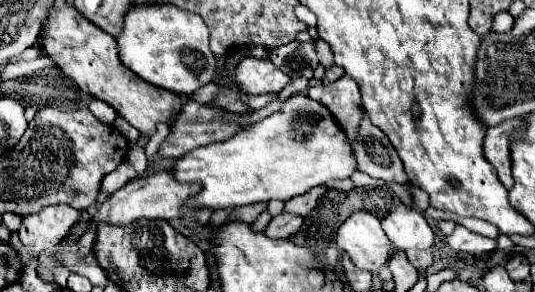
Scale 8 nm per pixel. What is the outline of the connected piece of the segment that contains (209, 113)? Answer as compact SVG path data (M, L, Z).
M185 101L177 119L171 125L171 133L159 145L159 157L183 157L187 151L193 151L195 147L225 141L243 129L239 125L221 121L219 117L223 113L227 111L209 105L199 105L197 101Z

